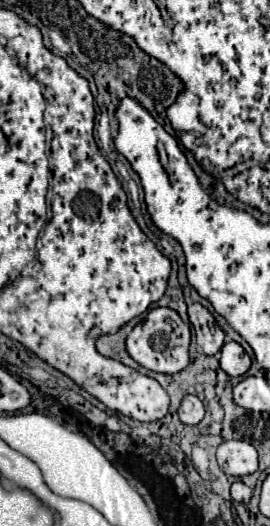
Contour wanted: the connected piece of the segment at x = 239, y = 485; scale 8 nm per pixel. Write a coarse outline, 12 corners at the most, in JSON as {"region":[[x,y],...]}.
{"region":[[234,481],[230,495],[238,503],[248,503],[252,489]]}

